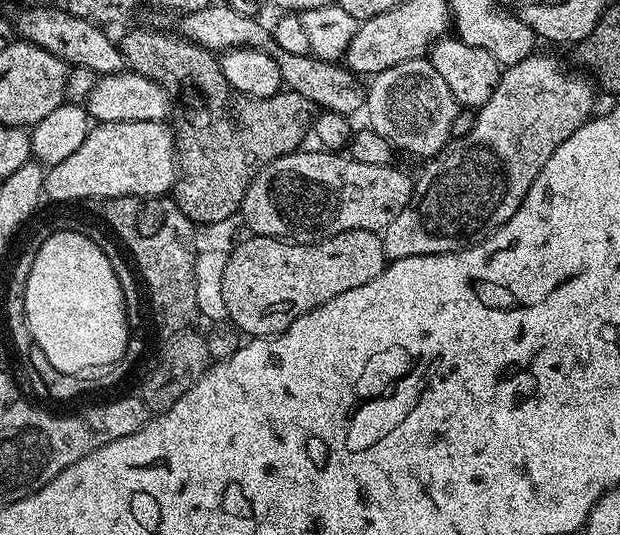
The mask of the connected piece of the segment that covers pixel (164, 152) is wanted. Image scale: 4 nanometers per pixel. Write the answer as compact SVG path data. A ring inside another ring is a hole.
M100 122L72 156L45 171L44 194L54 202L78 202L81 198L160 198L173 191L179 174L174 131L166 122Z

